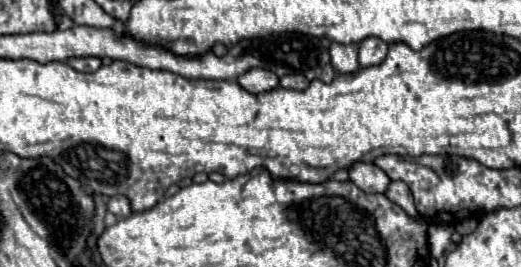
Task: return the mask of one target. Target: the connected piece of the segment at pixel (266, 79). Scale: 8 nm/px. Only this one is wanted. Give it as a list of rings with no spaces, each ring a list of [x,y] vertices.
[[[250,69],[250,71],[244,73],[242,77],[238,77],[238,83],[240,83],[246,91],[256,93],[256,95],[280,87],[278,81],[280,81],[278,75],[270,73],[268,69]]]

